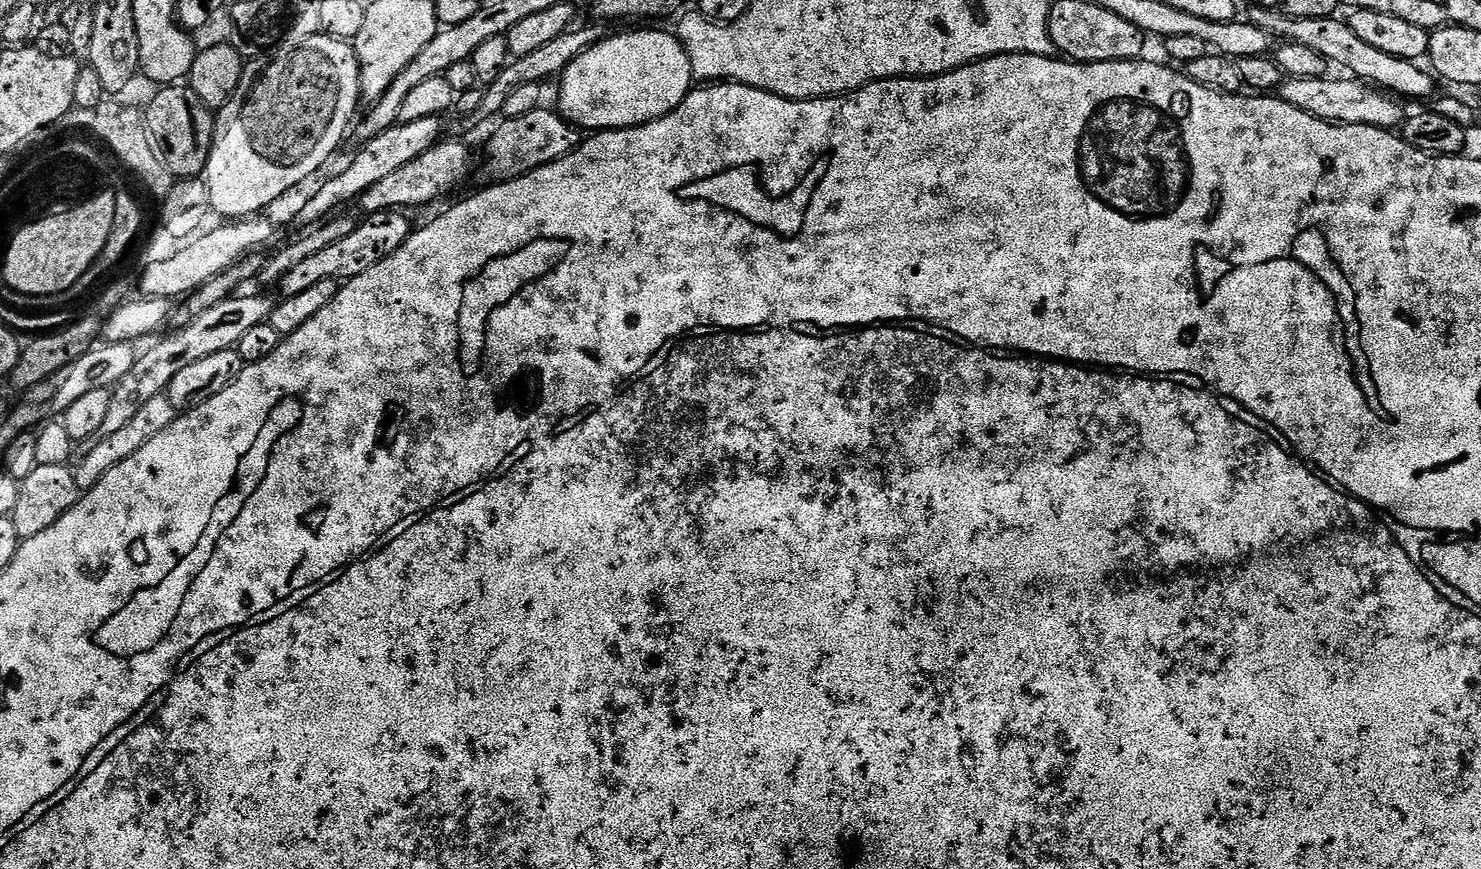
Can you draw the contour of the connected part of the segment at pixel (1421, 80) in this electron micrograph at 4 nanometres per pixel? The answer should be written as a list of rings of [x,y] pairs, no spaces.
[[[1249,7],[1247,11],[1247,19],[1251,24],[1271,33],[1274,38],[1310,46],[1310,50],[1318,50],[1318,54],[1322,54],[1322,58],[1326,58],[1329,65],[1336,67],[1337,64],[1338,67],[1345,68],[1348,71],[1345,73],[1351,74],[1355,79],[1363,80],[1389,94],[1395,94],[1400,98],[1409,96],[1412,100],[1423,100],[1424,102],[1436,92],[1434,90],[1437,81],[1427,67],[1421,66],[1415,60],[1403,60],[1394,58],[1394,54],[1382,54],[1382,50],[1362,42],[1362,38],[1358,38],[1358,34],[1354,34],[1354,30],[1350,30],[1350,26],[1343,19],[1336,16],[1294,18],[1284,15],[1283,11],[1274,8]]]

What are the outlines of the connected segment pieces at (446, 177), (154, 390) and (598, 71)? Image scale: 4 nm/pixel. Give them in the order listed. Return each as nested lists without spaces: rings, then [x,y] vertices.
[[[445,139],[434,145],[426,154],[414,158],[402,170],[388,175],[378,186],[370,186],[360,197],[358,204],[365,209],[365,213],[386,212],[389,210],[409,210],[420,208],[423,204],[432,204],[443,196],[448,196],[468,176],[468,167],[472,164],[472,156],[464,144],[456,140]]]
[[[233,294],[227,300],[218,302],[218,306],[210,306],[210,310],[202,310],[202,314],[191,317],[186,324],[179,325],[175,329],[177,332],[172,332],[169,336],[161,335],[155,341],[157,344],[153,348],[148,348],[145,352],[141,351],[137,355],[134,366],[130,368],[126,378],[122,378],[122,382],[112,389],[110,407],[105,421],[102,422],[100,436],[114,434],[121,426],[129,424],[142,411],[142,406],[150,402],[150,398],[165,395],[170,382],[174,382],[175,376],[186,366],[206,358],[209,354],[216,354],[218,350],[235,348],[252,327],[268,323],[274,300],[268,296],[240,295]]]
[[[640,26],[637,32],[620,32],[617,36],[605,35],[592,48],[587,48],[559,77],[560,105],[558,111],[569,124],[577,129],[611,130],[633,128],[649,124],[670,114],[683,102],[694,88],[694,77],[690,70],[690,58],[680,45],[680,39],[671,31],[655,32],[655,27]]]

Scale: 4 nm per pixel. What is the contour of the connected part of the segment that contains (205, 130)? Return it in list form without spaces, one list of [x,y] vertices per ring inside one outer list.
[[[164,86],[157,92],[160,93],[146,105],[146,113],[158,158],[173,177],[199,177],[208,164],[212,136],[216,132],[213,109],[200,101],[191,86]]]

